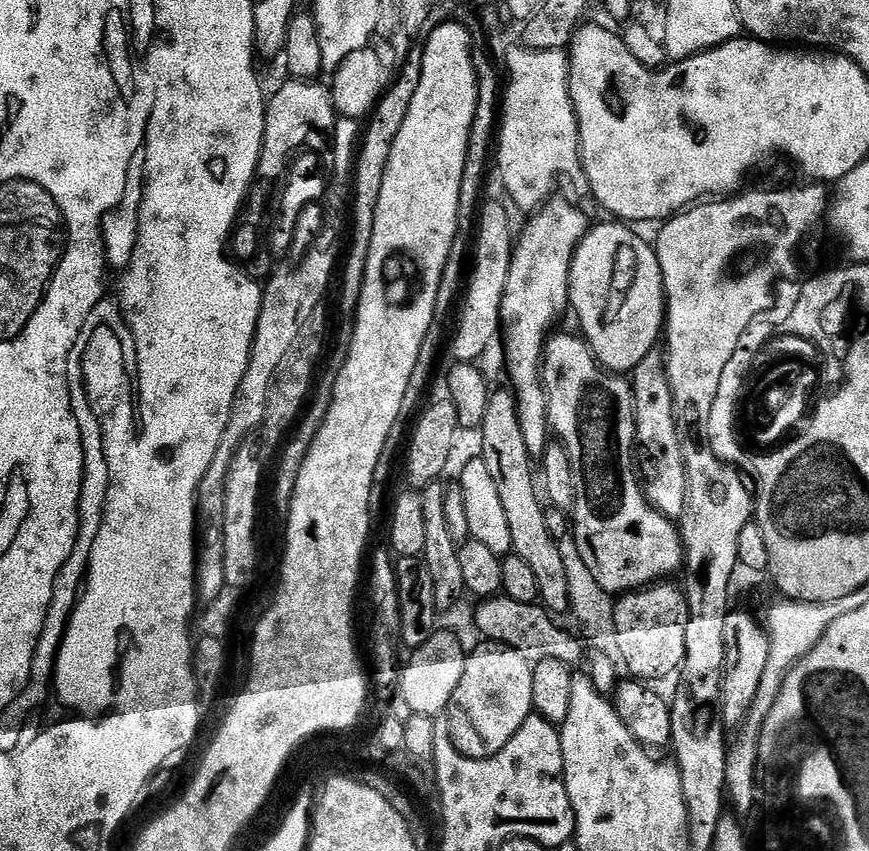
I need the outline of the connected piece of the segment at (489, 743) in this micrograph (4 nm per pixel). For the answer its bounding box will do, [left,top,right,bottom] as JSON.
[452,642,534,753]

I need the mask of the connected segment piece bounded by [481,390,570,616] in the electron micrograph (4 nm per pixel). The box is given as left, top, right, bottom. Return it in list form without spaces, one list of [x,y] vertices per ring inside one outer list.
[[[493,391],[489,395],[486,416],[483,418],[481,429],[484,434],[481,457],[489,467],[490,474],[497,483],[498,494],[501,495],[502,506],[505,507],[506,520],[509,523],[513,553],[525,559],[533,568],[541,605],[553,615],[559,616],[558,614],[564,612],[566,614],[570,610],[570,602],[564,562],[561,559],[557,541],[550,536],[546,528],[546,510],[543,503],[541,502],[541,506],[538,502],[540,496],[537,485],[536,488],[534,486],[532,457],[526,450],[525,439],[522,438],[515,397],[509,391]]]

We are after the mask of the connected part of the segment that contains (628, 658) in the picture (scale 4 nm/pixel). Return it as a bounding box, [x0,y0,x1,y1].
[611,582,688,682]

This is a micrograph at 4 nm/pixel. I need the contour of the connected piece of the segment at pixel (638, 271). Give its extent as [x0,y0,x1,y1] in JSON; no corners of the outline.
[568,222,666,374]

